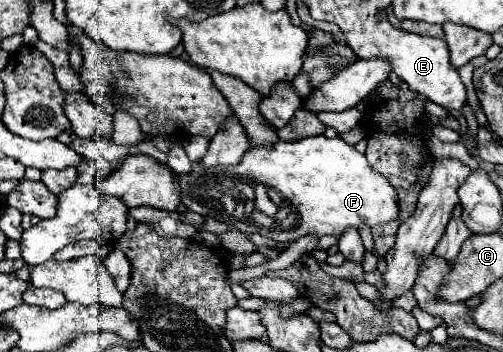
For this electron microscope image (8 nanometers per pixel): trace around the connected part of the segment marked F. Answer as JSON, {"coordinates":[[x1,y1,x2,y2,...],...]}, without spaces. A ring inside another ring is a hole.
{"coordinates":[[319,135,293,143,277,141,273,149,249,149,241,163,231,167,203,169,199,163,193,163,193,171,179,177,179,187,181,201,189,211,211,215,217,221,229,223,243,233,259,233,277,243,291,243,305,235,341,237,347,227,359,229,363,223,373,227,377,223,399,219,399,201,395,187,383,175,371,169,363,153,359,153,353,145,347,145,341,137,327,139,325,135],[293,209,299,215,295,225]]}

